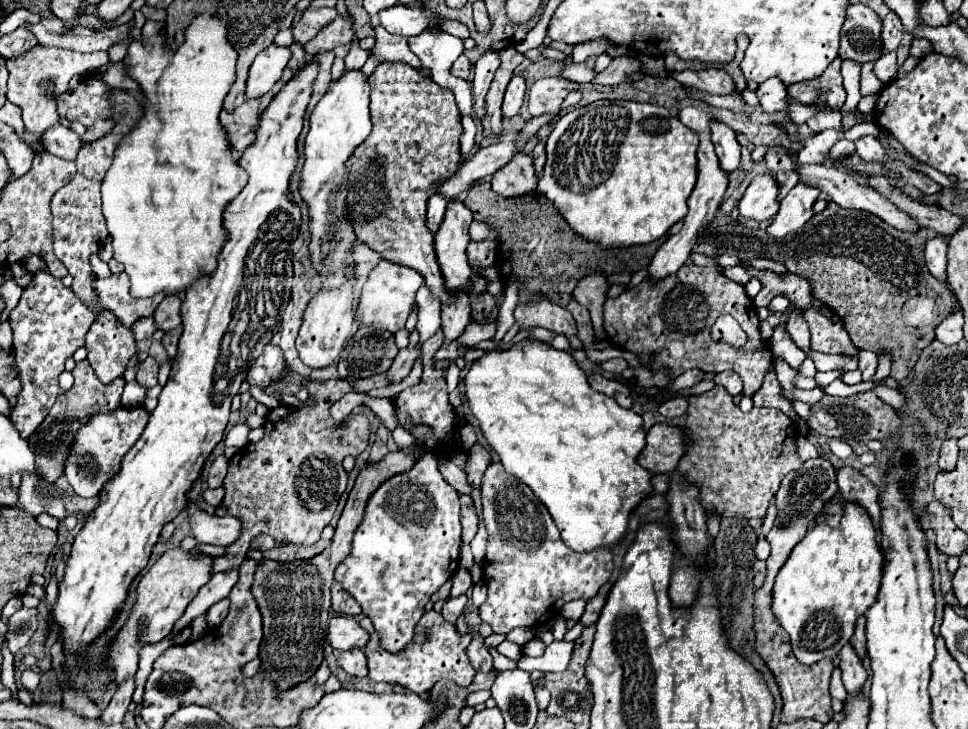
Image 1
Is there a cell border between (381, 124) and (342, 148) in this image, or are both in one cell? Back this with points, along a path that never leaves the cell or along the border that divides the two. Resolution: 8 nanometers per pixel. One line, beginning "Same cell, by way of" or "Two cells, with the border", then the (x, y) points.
Two cells, with the border (351, 187), (351, 180), (346, 170), (346, 162), (353, 155), (354, 149), (364, 142), (364, 139), (368, 137), (372, 130), (369, 112), (370, 87)

